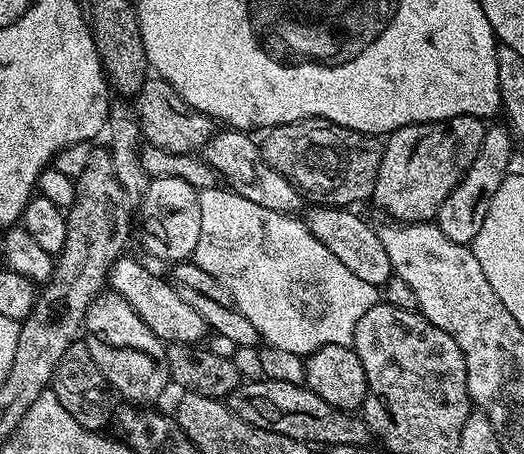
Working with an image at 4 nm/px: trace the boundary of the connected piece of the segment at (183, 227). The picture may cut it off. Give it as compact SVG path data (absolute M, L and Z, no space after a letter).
M181 178L151 180L139 209L149 222L145 230L156 244L151 250L155 257L169 262L185 262L194 255L201 234L201 206L199 192L189 182Z

